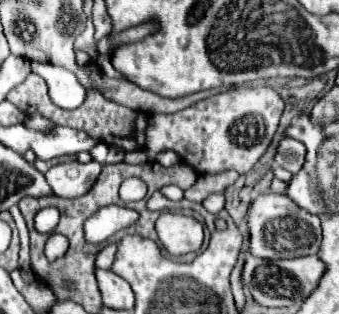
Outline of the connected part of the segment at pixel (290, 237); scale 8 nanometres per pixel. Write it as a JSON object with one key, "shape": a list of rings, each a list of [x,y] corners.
{"shape":[[[264,193],[252,201],[248,217],[248,233],[250,233],[250,253],[260,259],[288,259],[314,255],[322,241],[320,217],[304,211],[286,195],[276,193]]]}

